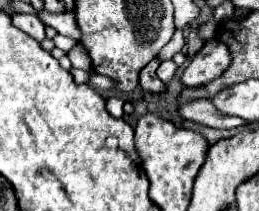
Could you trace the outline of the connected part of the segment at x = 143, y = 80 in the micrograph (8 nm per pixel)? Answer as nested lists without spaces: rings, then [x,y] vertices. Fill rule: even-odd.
[[[151,60],[151,64],[147,64],[143,68],[143,72],[139,74],[139,88],[149,90],[153,94],[163,94],[163,92],[167,92],[167,86],[157,78],[157,74],[155,74],[157,66],[159,66],[159,60]]]

